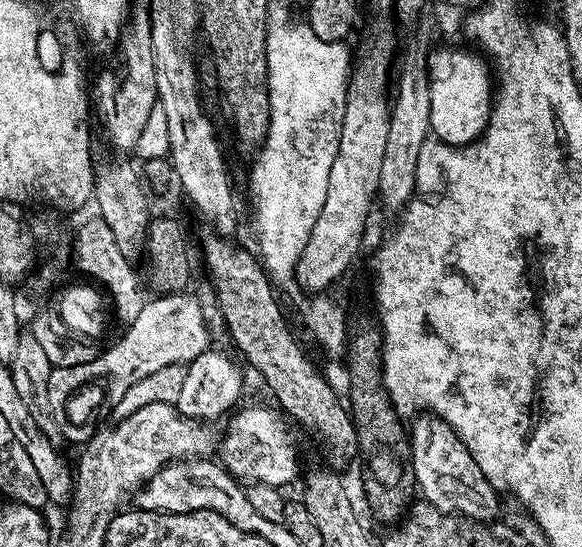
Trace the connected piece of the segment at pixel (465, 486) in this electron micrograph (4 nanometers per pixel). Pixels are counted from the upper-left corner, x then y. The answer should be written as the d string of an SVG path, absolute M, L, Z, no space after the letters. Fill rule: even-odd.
M431 413L422 415L415 420L416 424L411 424L410 431L413 469L423 502L434 505L448 515L459 513L477 521L495 520L496 510L500 507L497 488L482 473L472 451L466 449L464 442L457 437L454 429L450 429L450 425L446 425L446 421Z

